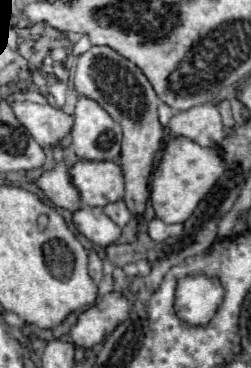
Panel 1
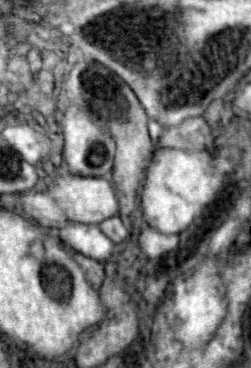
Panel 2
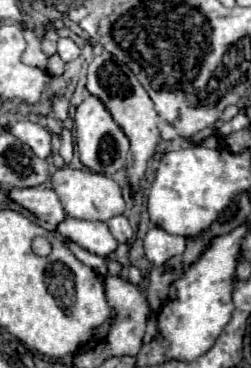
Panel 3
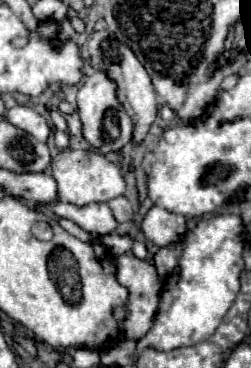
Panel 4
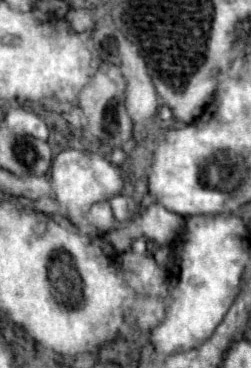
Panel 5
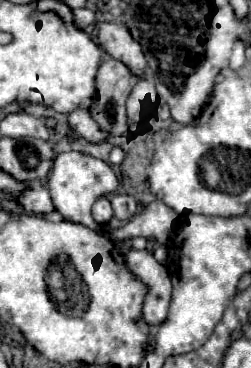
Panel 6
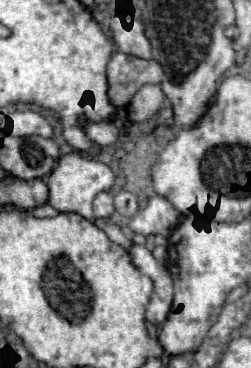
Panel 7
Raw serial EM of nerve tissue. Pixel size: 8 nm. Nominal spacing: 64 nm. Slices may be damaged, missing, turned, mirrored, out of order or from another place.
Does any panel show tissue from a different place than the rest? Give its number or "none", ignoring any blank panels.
none

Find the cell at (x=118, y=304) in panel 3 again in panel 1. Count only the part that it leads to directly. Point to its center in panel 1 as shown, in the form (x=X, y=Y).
(x=99, y=322)

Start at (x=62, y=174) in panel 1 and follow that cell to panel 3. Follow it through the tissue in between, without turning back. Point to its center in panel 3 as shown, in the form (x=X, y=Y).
(x=42, y=202)

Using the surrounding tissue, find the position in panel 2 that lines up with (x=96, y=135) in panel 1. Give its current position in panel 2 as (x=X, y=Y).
(x=88, y=152)

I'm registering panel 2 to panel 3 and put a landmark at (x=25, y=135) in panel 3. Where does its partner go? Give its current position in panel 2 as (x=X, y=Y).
(x=13, y=141)

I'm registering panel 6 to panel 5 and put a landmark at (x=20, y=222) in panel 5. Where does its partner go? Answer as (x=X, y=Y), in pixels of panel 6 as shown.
(x=20, y=222)

